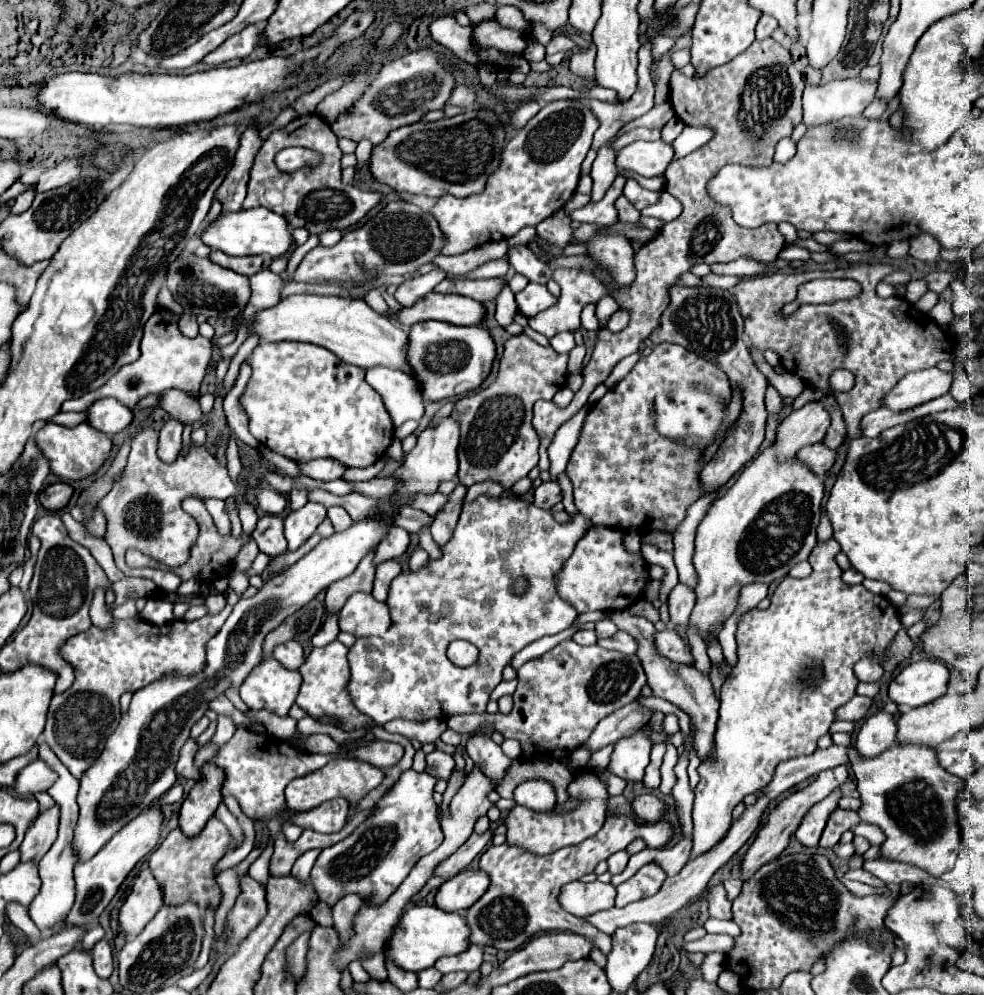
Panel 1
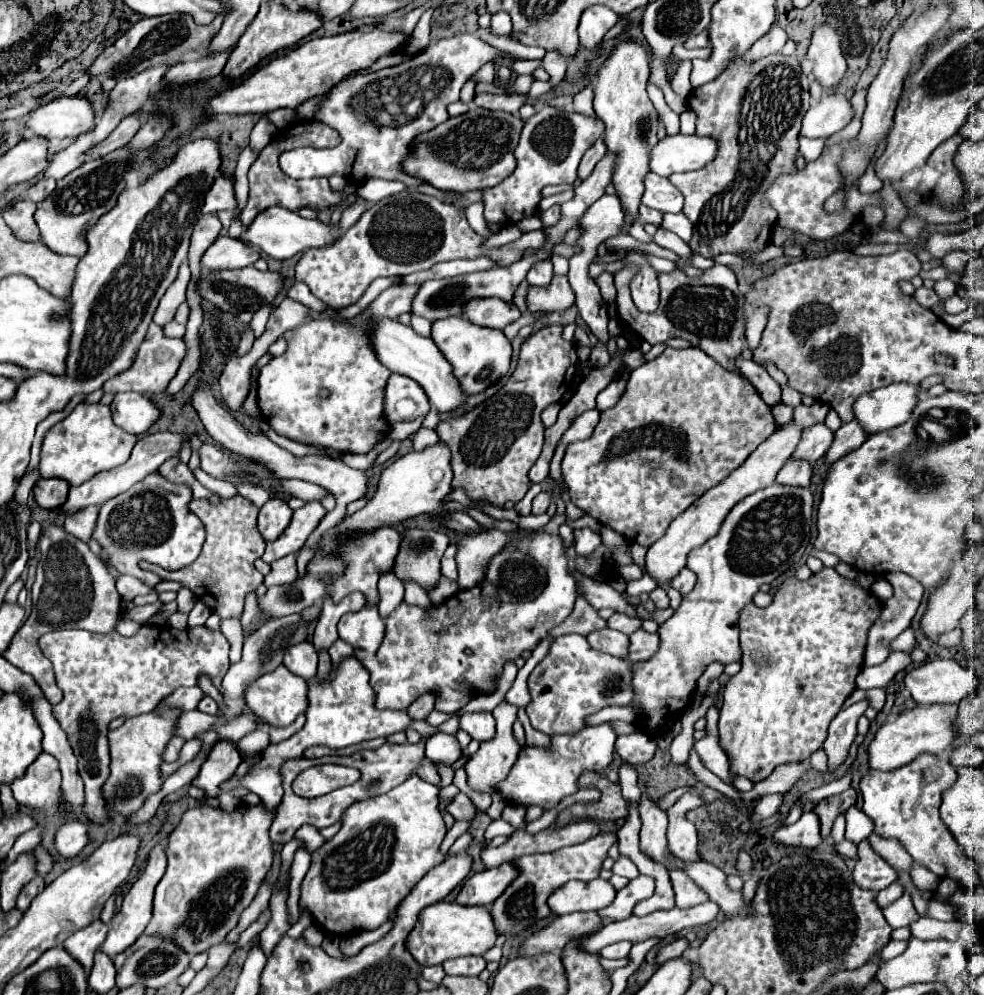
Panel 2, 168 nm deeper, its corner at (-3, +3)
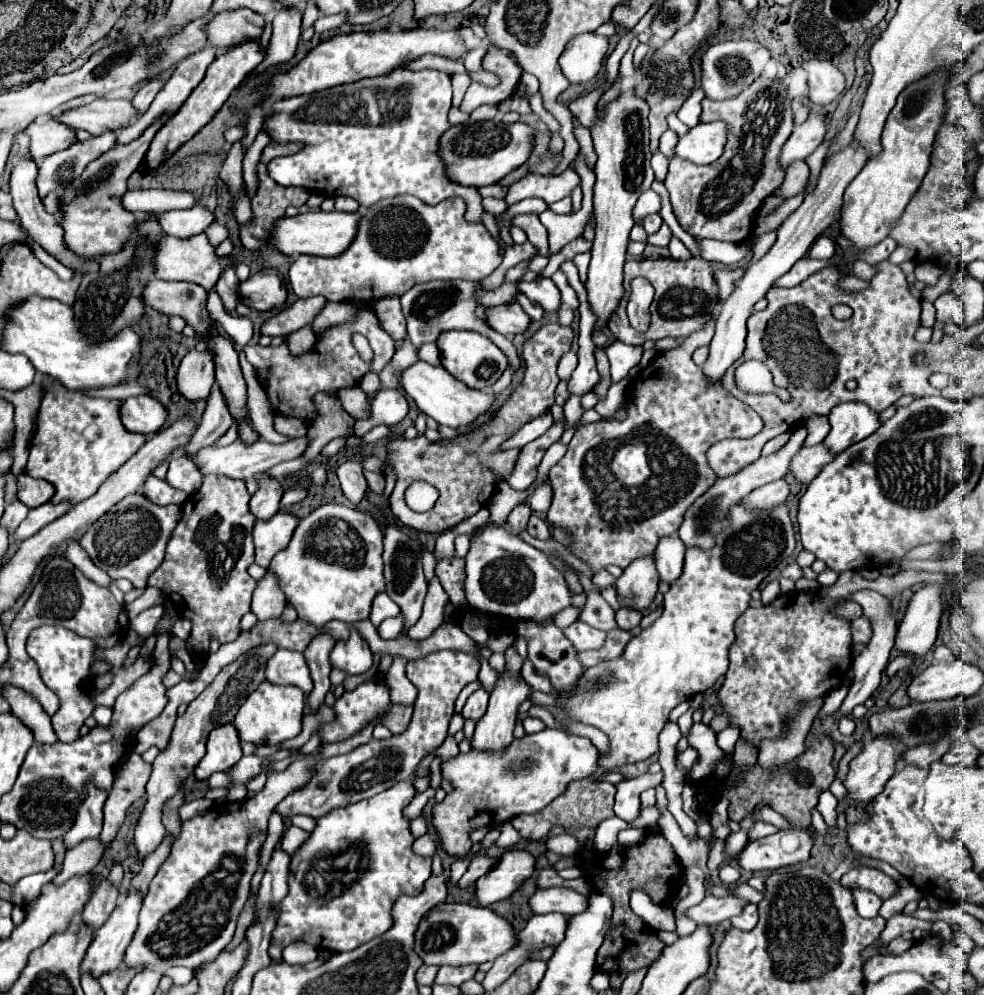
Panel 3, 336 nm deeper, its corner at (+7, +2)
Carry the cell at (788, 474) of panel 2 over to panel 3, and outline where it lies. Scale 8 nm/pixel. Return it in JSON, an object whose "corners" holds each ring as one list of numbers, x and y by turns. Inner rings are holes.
{"corners":[[781,478,777,482,771,482,771,484,765,484,757,490,753,490,749,496,747,496,747,502,749,506,753,508,769,508,777,502,785,502,789,496,789,484]]}

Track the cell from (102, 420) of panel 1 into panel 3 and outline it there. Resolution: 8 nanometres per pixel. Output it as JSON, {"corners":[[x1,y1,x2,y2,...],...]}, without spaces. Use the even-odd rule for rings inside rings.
{"corners":[[149,394,131,396,121,402,121,422,127,430,139,434,153,434,165,424,167,412,161,402]]}

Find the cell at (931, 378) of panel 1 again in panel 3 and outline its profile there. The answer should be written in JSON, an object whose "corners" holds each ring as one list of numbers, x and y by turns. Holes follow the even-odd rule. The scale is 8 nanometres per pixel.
{"corners":[[845,402,831,410,829,424,831,432,825,438,825,444,839,454,851,444,871,436,881,426,881,416,863,402]]}

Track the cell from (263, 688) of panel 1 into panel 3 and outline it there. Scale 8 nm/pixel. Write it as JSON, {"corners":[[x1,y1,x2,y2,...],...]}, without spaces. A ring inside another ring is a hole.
{"corners":[[261,682,261,686,249,694,245,704,239,708,233,726,239,732,241,742,255,742,257,746,275,746,283,740,295,738,301,732,305,694,297,686,273,686,273,682]]}

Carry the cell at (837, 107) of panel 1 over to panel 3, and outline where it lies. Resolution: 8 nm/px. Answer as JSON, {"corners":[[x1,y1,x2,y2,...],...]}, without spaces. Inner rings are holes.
{"corners":[[811,112,803,124,795,126,793,134,785,142,781,152,781,166,787,168,787,164,791,164,797,158,805,160,825,140,825,134,827,134,825,116]]}

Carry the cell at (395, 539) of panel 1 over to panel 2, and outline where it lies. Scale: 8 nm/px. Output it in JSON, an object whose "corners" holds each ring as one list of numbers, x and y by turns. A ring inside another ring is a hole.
{"corners":[[377,527,373,531,345,531,345,533,331,533,321,539,319,547,315,553,335,553,345,561,345,571,341,575,329,575,321,577,325,587,325,597,331,597,333,603,339,603,343,597,347,597,353,591,361,591,367,599,365,607,375,607,379,603,379,593,377,593,377,581,383,573,391,571,391,565,395,561,395,555,399,551,401,535,393,527]]}

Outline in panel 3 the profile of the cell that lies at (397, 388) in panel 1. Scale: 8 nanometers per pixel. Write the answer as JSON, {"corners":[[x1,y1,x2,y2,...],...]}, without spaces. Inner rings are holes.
{"corners":[[397,389,379,391,371,402,371,418,355,424,355,434,363,436,369,428,377,424,395,424,401,422,409,412,409,404,405,396]]}

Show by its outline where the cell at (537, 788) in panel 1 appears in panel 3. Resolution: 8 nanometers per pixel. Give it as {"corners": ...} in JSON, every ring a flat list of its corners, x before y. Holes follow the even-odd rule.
{"corners":[[545,728,515,740,505,752,471,750,443,762,443,778,455,784,455,792,447,794,447,798,433,808,433,824,443,848,453,856,465,856,471,850,467,834,473,828,509,822,519,814,543,810,553,798,561,796,571,782,591,778,597,772,597,758,599,750,589,738,567,734,561,728]]}

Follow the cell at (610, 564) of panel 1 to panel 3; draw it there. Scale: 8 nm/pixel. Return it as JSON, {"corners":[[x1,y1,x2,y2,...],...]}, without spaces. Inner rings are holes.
{"corners":[[535,514,529,518,527,532,529,532,533,538,539,538,539,540,549,540,549,538,551,538,547,522,545,522,545,520,541,520,541,518,539,518,539,516,535,516]]}

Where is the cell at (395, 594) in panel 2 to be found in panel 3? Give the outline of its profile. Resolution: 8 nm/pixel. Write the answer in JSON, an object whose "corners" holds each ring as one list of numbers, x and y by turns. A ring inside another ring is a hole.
{"corners":[[383,592,383,594,377,594,377,598,373,600,373,608,371,608,371,616,369,620,379,626,385,618,391,618,391,616,397,616,399,610,397,610,397,604]]}

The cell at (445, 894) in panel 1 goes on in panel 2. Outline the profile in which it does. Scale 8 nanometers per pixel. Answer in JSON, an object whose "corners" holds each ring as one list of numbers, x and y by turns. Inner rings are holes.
{"corners":[[503,863,495,869,475,873,463,885,457,903,459,905,491,905,503,891,517,879,519,869,515,863]]}

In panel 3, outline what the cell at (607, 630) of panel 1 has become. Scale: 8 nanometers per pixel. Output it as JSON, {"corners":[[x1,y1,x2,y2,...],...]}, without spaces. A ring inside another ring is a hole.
{"corners":[[621,608,617,614,615,614,615,620,617,620,617,626,623,628,623,630,633,630,639,622,641,622,641,614,635,612,635,610,629,610,629,608]]}

